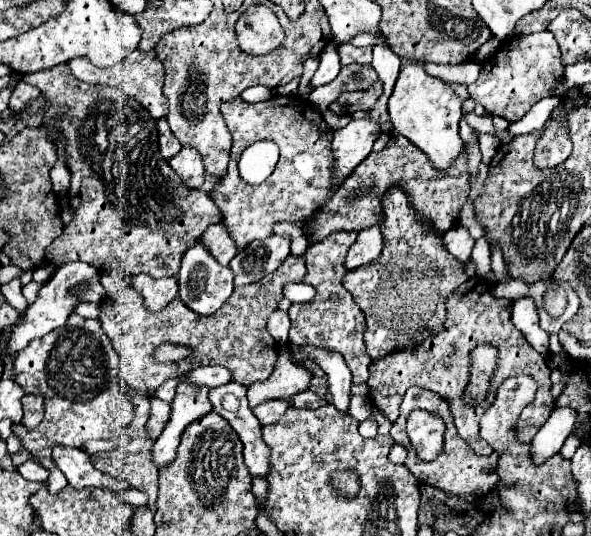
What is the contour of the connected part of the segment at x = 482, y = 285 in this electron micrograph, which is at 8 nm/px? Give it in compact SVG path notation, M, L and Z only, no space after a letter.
M483 276L469 278L447 298L447 320L445 320L443 332L431 334L421 344L395 350L369 364L367 386L369 386L371 404L377 410L381 410L387 416L387 420L393 424L397 420L397 410L401 406L401 400L407 388L419 386L419 388L433 390L435 394L441 394L443 398L447 398L447 402L451 402L451 416L453 416L453 422L461 438L477 454L489 456L493 448L479 438L479 418L487 406L485 404L471 406L471 404L461 402L461 388L467 388L469 384L467 380L469 380L469 366L471 366L471 350L477 344L491 344L499 350L499 360L491 376L489 388L497 388L501 380L515 376L515 374L531 374L539 384L535 402L527 405L518 419L517 437L522 443L529 444L551 413L551 406L553 406L551 392L549 392L551 382L549 382L549 370L547 370L545 356L535 352L531 344L525 340L525 336L521 334L521 330L513 326L511 306L513 306L511 300L495 298L491 294L491 282L487 278Z

